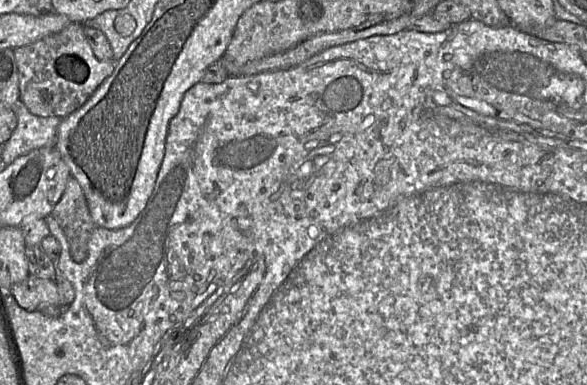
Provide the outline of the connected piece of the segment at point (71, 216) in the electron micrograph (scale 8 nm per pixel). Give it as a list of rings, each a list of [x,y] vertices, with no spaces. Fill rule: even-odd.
[[[72,176],[50,216],[64,232],[73,260],[83,262],[88,256],[88,240],[97,226],[90,215],[84,192]]]

